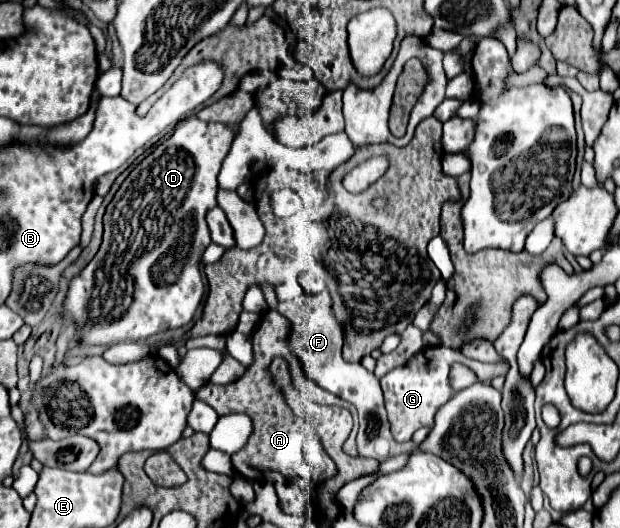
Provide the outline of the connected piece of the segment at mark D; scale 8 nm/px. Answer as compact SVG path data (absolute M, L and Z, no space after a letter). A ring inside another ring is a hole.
M189 116L181 120L173 134L157 144L153 152L145 156L145 160L141 160L125 178L105 210L105 232L99 252L85 266L85 270L71 280L67 292L65 316L67 322L75 322L79 326L83 344L115 344L123 340L141 340L165 330L185 326L193 320L205 292L199 262L205 248L211 244L205 214L213 206L217 206L217 174L223 158L231 148L231 142L233 132L225 124L201 122L199 118Z

